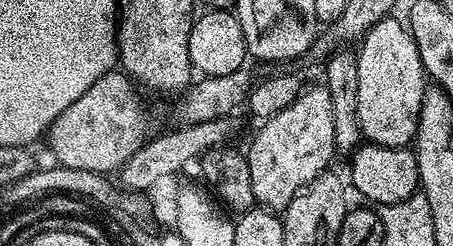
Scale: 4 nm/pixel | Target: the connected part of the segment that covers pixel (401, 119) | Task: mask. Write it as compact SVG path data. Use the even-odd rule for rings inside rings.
M391 16L380 20L357 47L360 92L356 112L363 139L375 146L409 147L417 139L420 108L428 89L416 40L412 40L409 29L396 19Z

